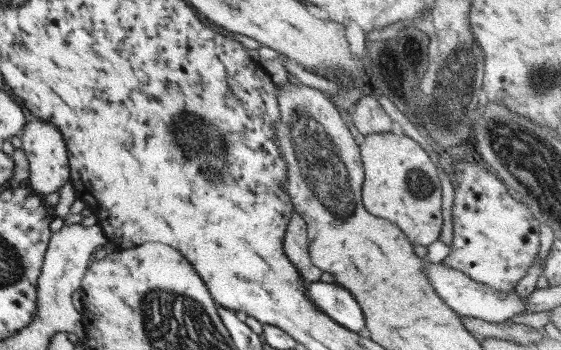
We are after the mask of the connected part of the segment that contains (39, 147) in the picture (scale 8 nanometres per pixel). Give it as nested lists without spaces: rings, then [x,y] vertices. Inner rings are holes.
[[[28,118],[21,131],[23,152],[29,160],[29,187],[40,195],[47,195],[57,192],[65,183],[70,180],[70,160],[67,154],[67,144],[63,142],[62,132],[54,123]]]

